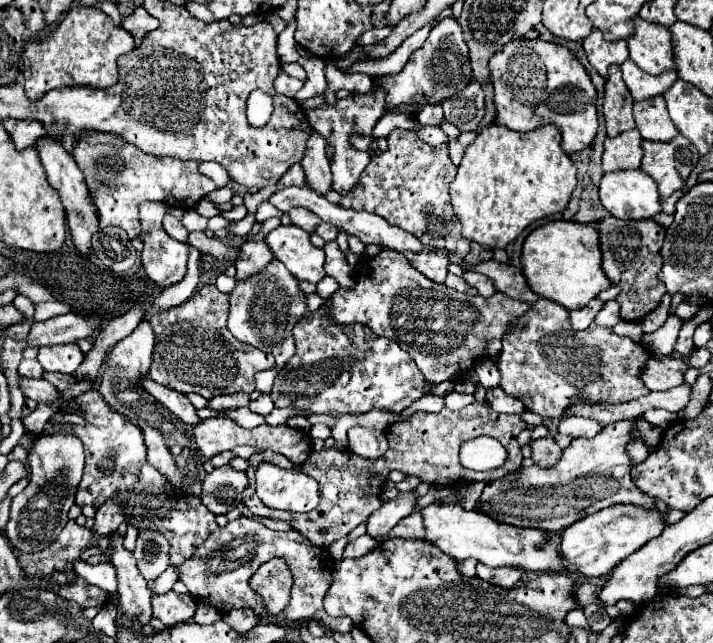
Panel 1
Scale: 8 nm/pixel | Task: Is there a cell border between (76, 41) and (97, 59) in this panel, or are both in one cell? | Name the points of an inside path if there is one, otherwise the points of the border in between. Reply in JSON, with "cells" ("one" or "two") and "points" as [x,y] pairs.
{"cells":"one","points":[[90,46]]}

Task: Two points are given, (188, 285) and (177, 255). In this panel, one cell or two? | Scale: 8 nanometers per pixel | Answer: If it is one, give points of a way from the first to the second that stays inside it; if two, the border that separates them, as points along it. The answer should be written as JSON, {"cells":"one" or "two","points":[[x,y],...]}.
{"cells":"two","points":[[160,289],[173,286],[174,284],[179,284],[186,277],[190,247]]}

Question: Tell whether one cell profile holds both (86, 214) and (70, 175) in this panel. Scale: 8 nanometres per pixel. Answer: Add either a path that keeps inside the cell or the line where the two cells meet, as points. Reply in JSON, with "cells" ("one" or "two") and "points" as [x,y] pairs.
{"cells":"one","points":[[72,195]]}

